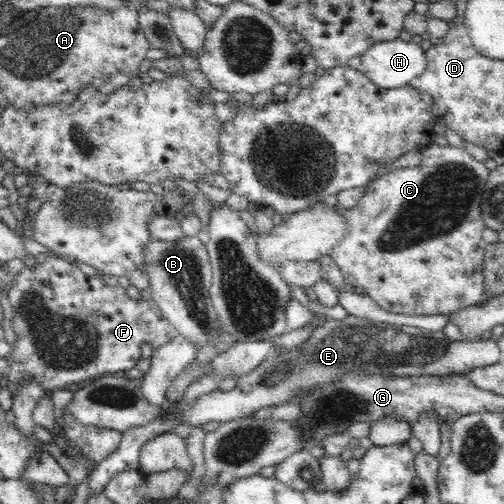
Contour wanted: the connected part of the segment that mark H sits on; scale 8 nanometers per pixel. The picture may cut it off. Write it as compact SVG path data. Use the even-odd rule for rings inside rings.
M401 39L380 41L364 51L358 67L372 84L390 90L411 84L427 67L427 58L419 45Z

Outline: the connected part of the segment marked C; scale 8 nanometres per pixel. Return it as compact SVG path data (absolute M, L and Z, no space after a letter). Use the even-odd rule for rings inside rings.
M436 140L421 151L422 159L417 166L396 167L380 178L371 180L365 187L362 197L354 206L339 212L345 224L345 235L327 252L327 255L336 262L343 274L349 289L359 287L364 289L376 304L386 312L396 314L422 315L438 314L447 315L459 308L474 306L486 300L486 287L484 287L484 254L487 244L482 240L485 228L481 219L480 201L482 191L489 179L489 172L484 167L484 162L478 162L466 153L466 150L458 149L442 141Z

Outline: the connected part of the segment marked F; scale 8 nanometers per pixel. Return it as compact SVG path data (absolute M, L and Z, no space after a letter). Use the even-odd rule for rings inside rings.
M47 255L44 263L36 263L35 270L22 269L14 278L7 297L13 307L14 343L11 344L12 360L4 375L3 386L12 398L27 381L34 381L44 392L81 384L87 379L114 374L136 367L141 356L141 346L150 343L154 350L177 338L178 330L162 314L154 300L130 299L124 288L106 287L96 276L86 276L82 270L67 260Z

